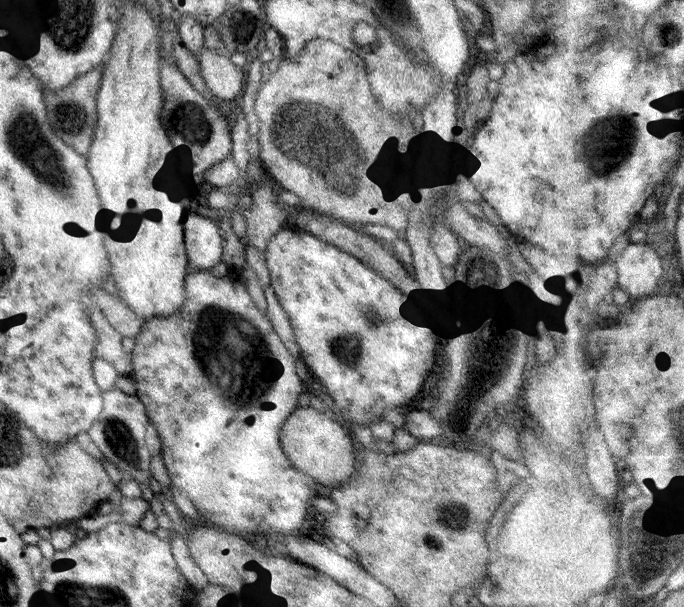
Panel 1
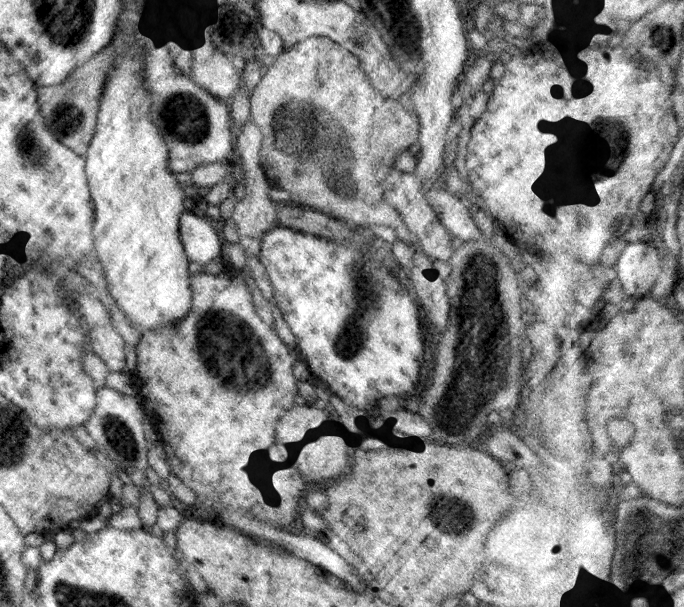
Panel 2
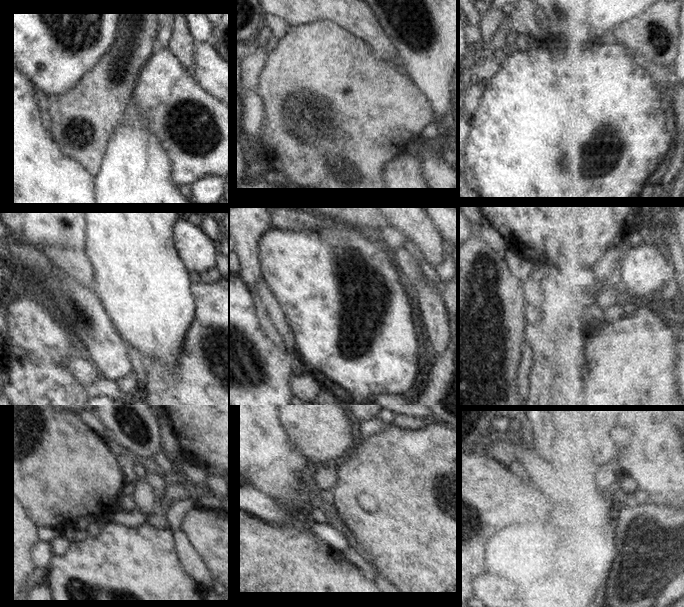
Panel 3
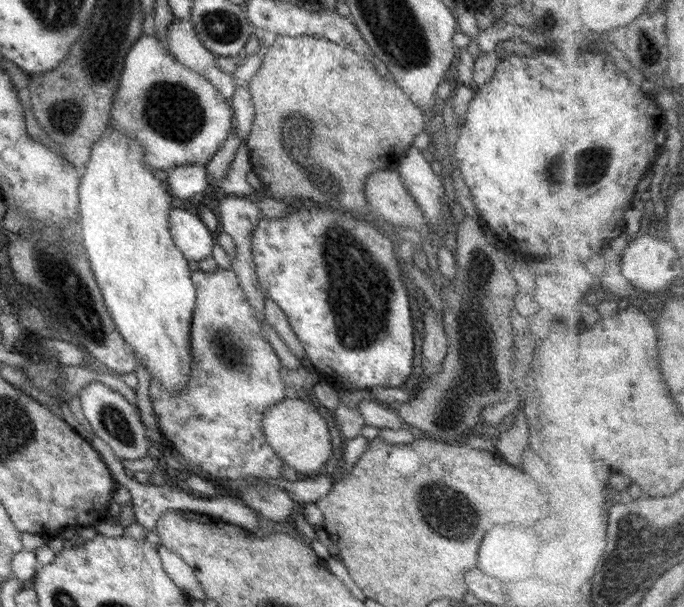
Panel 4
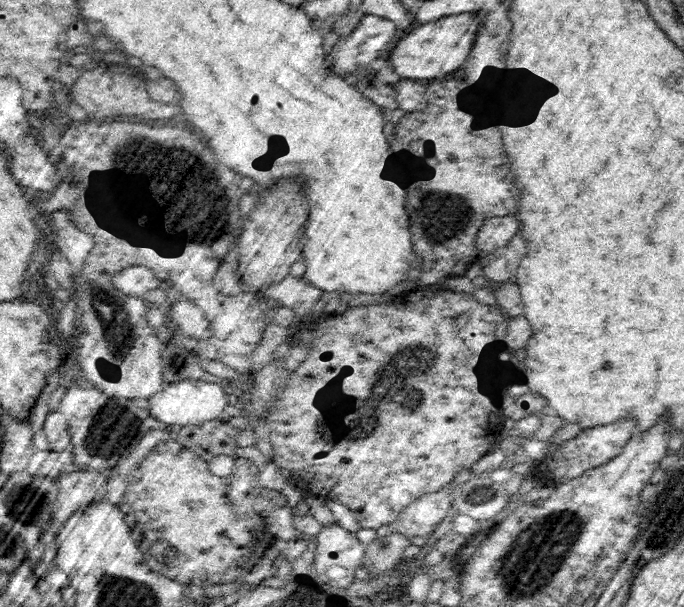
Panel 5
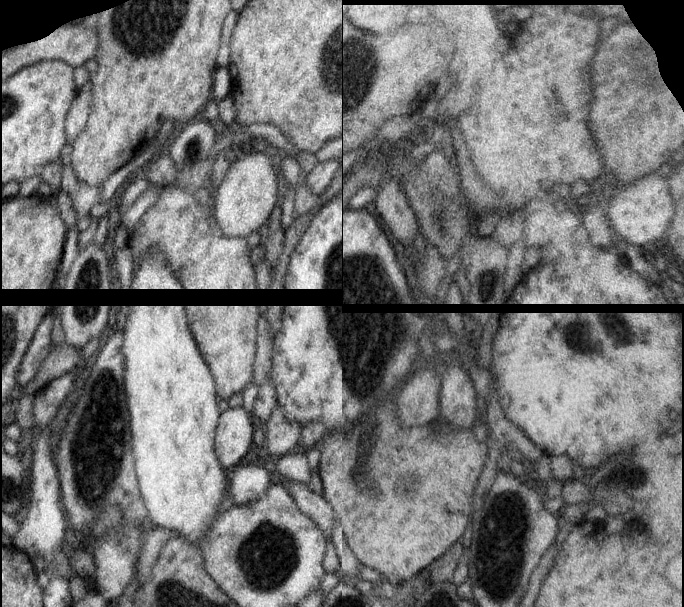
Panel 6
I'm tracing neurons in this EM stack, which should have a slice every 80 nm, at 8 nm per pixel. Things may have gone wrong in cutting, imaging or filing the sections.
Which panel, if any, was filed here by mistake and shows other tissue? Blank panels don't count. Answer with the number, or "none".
5

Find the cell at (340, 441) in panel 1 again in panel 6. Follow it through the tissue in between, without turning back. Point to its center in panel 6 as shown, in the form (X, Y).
(247, 193)

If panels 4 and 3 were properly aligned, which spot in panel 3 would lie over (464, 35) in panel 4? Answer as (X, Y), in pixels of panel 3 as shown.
(468, 29)

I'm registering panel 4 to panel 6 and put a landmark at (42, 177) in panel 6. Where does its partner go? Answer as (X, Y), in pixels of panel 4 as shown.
(118, 534)

